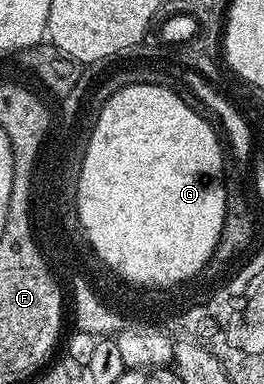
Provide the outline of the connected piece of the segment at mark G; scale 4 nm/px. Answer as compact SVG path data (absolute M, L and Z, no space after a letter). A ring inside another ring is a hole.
M129 88L117 95L109 106L105 106L100 126L97 126L92 147L89 148L84 179L81 179L81 215L84 215L85 225L98 251L105 256L105 259L113 263L113 266L124 272L130 285L171 289L176 283L199 274L204 267L206 270L207 264L214 258L209 247L213 247L213 239L217 239L217 227L221 227L221 180L225 177L227 159L223 154L222 140L220 138L217 140L212 125L199 112L192 111L189 105L185 99L178 102L169 92L160 91L157 88Z

